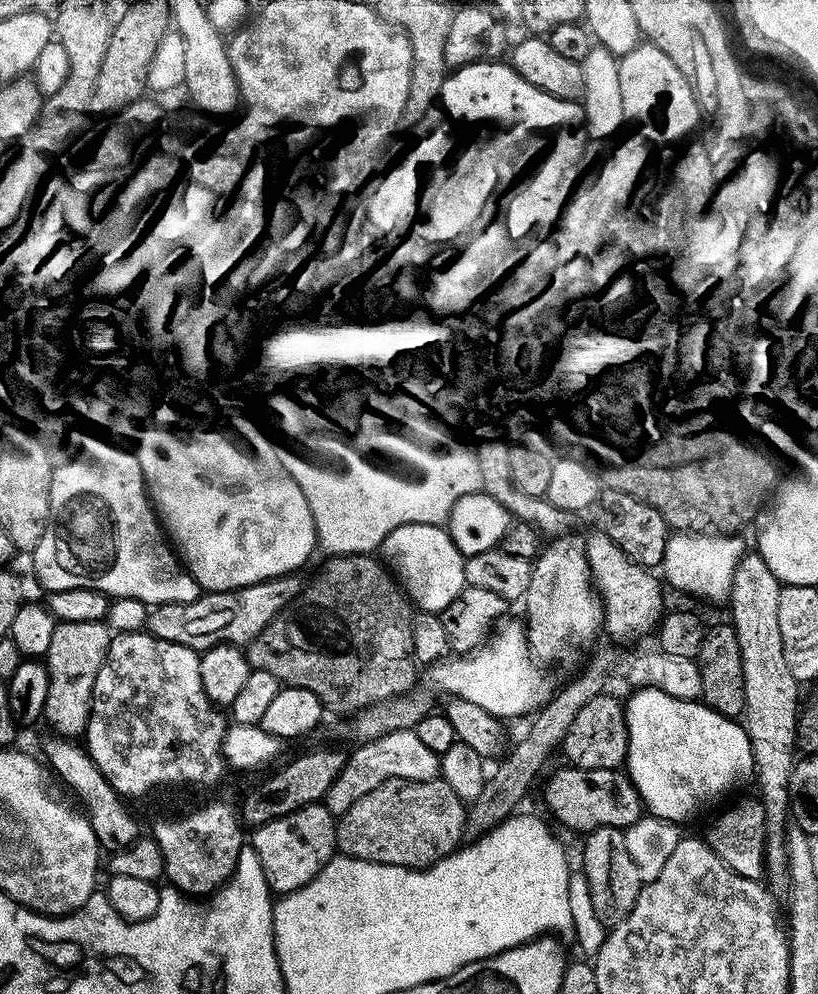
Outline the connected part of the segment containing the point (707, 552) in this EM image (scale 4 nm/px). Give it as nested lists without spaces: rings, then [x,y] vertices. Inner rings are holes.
[[[676,532],[669,535],[664,551],[662,569],[663,579],[668,579],[669,589],[689,592],[692,596],[701,596],[704,600],[727,601],[732,594],[732,583],[740,559],[746,555],[746,548],[736,534],[709,534],[706,532]]]

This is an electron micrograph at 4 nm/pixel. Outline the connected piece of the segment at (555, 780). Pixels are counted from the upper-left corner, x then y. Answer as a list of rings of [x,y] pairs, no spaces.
[[[594,768],[592,772],[590,780],[580,780],[580,788],[576,788],[576,776],[558,776],[552,772],[547,777],[552,783],[552,805],[546,808],[547,815],[553,816],[558,823],[568,828],[581,828],[584,834],[593,828],[623,830],[640,819],[642,801],[627,775],[611,768]]]

